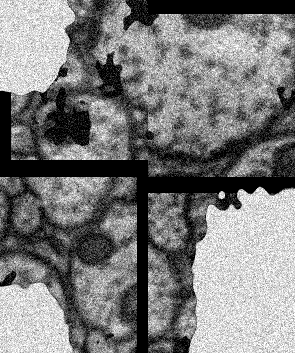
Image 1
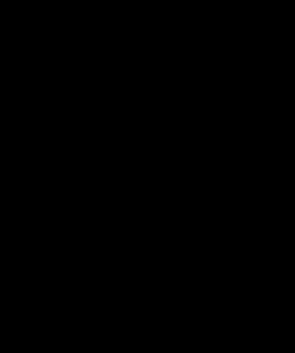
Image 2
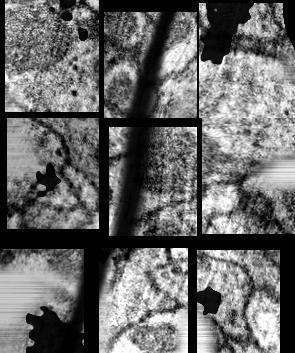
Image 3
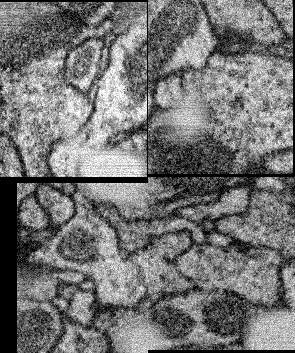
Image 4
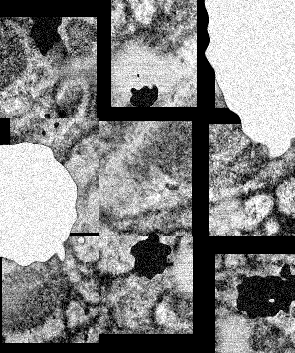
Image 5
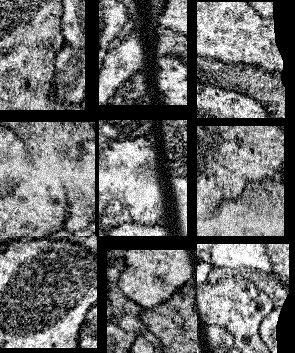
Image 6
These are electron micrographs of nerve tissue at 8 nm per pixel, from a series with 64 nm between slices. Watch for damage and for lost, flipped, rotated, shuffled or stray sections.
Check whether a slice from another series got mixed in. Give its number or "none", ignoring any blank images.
1

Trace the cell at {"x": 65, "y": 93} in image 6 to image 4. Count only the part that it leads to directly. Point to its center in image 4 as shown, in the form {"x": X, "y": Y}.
{"x": 83, "y": 63}

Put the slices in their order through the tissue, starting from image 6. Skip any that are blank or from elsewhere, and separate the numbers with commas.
6, 5, 3, 4

